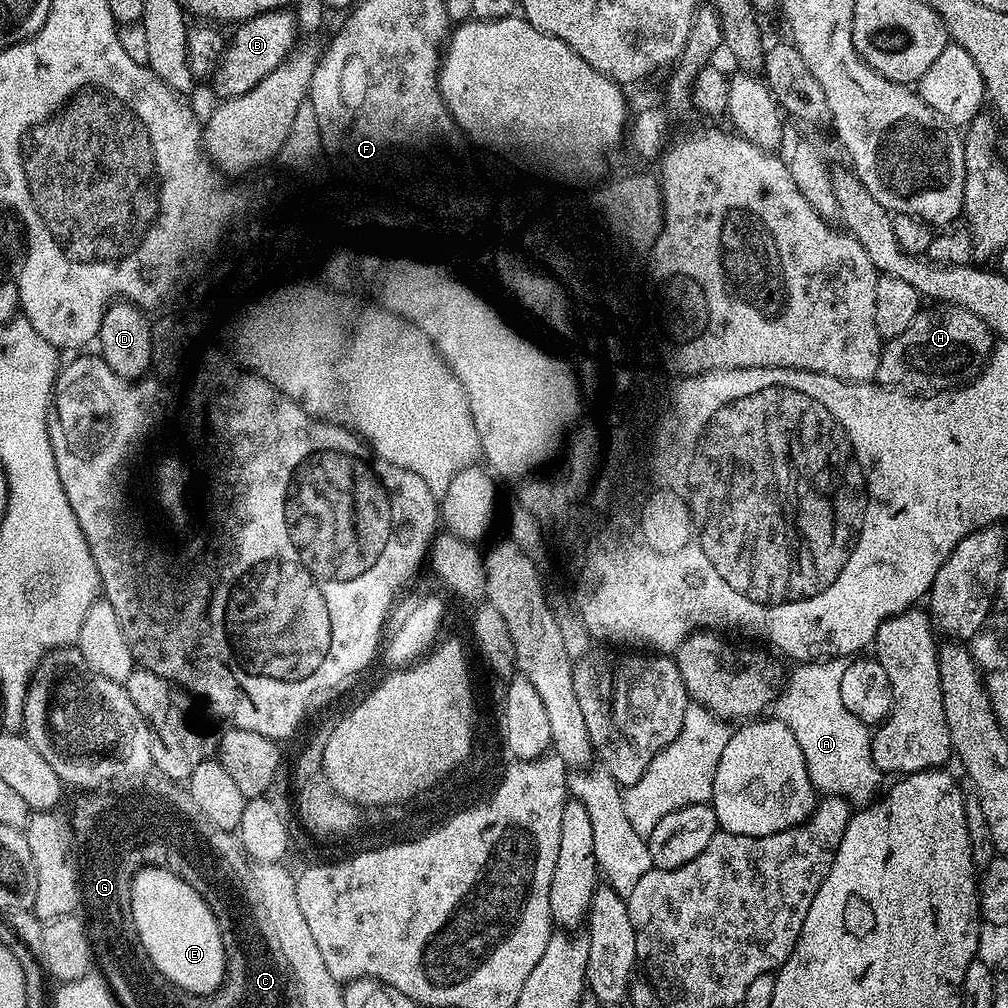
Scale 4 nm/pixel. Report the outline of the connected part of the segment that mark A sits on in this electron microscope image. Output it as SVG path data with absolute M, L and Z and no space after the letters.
M825 658L793 667L796 669L792 677L789 680L787 677L786 685L774 702L774 716L784 723L794 738L798 738L802 758L806 758L808 777L817 793L842 796L853 806L867 806L881 791L882 773L874 762L873 733L869 725L854 718L842 702L844 666L843 659Z

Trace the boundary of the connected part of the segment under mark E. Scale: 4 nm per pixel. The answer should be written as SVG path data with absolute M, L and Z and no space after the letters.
M164 866L141 868L132 877L132 914L141 947L168 984L196 998L211 997L220 981L222 934L210 906L187 881Z

